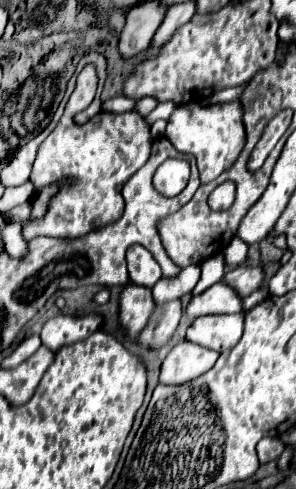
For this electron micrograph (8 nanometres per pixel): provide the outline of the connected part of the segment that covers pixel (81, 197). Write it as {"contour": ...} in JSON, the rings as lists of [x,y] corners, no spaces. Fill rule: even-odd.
{"contour":[[[86,65],[77,77],[76,87],[67,102],[67,114],[73,116],[73,120],[60,120],[36,154],[34,170],[30,176],[34,194],[38,194],[46,186],[62,186],[48,202],[42,218],[28,218],[24,222],[22,236],[26,240],[32,240],[36,236],[80,238],[88,232],[94,232],[96,228],[116,222],[124,214],[122,186],[140,166],[146,164],[152,148],[152,134],[146,120],[134,110],[124,114],[100,112],[90,122],[82,126],[76,124],[74,116],[91,104],[97,84],[94,65]]]}

